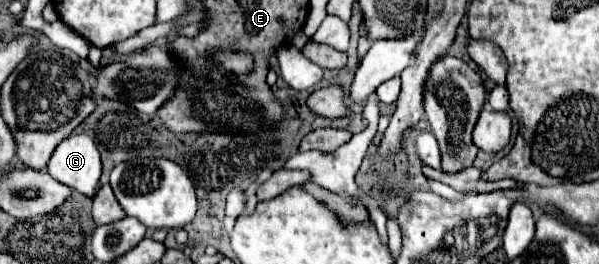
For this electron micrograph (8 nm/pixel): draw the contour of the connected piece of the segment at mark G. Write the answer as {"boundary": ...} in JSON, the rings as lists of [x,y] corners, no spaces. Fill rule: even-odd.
{"boundary":[[[75,134],[61,140],[49,158],[47,172],[77,192],[91,196],[101,176],[101,158],[91,136]]]}

